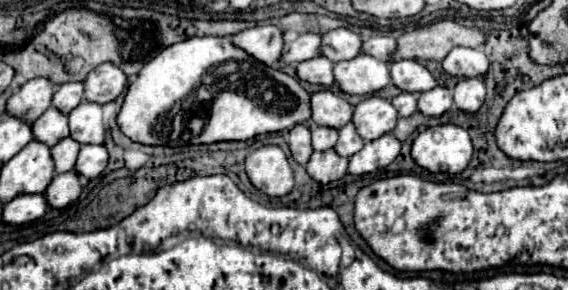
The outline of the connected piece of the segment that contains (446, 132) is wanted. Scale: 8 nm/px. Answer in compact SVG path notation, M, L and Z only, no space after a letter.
M441 124L423 130L411 148L413 160L429 172L463 172L473 156L469 134L455 124Z

